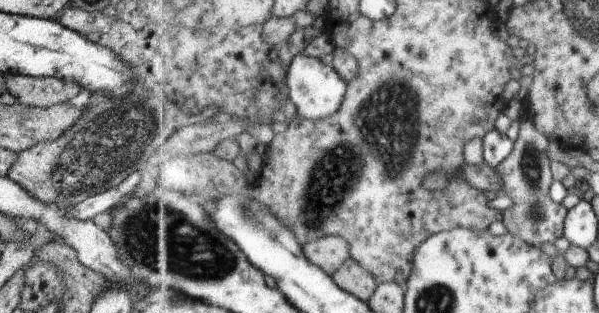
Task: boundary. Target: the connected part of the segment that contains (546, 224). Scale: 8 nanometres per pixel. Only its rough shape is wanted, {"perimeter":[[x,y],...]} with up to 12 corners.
{"perimeter":[[519,124],[497,170],[515,204],[503,224],[534,246],[565,235],[569,209],[550,197],[553,139]]}

